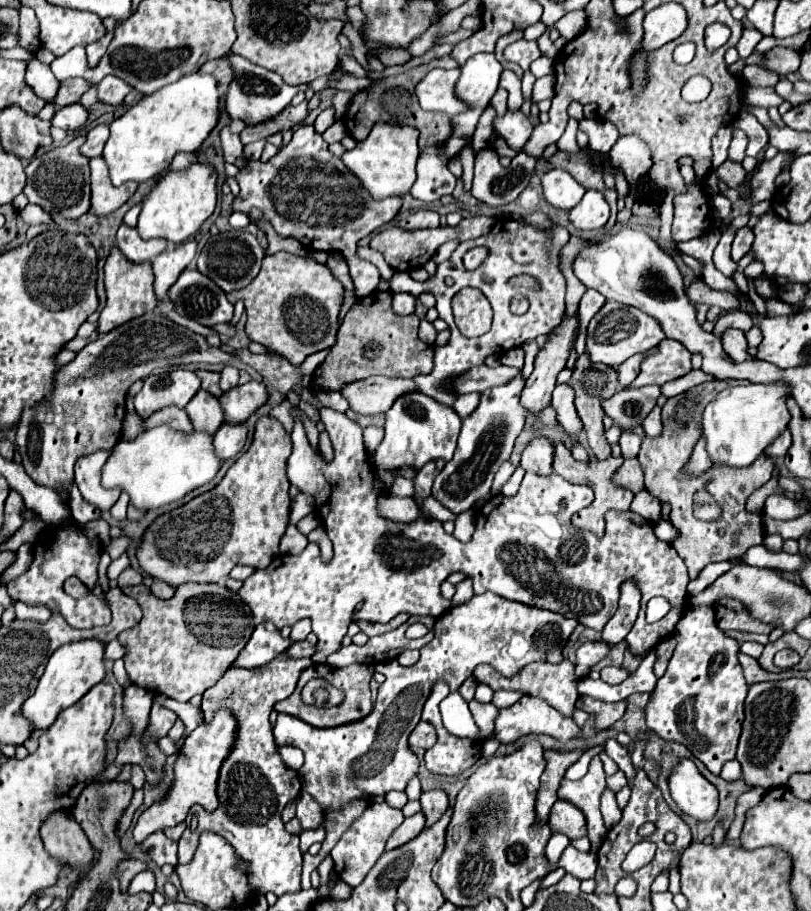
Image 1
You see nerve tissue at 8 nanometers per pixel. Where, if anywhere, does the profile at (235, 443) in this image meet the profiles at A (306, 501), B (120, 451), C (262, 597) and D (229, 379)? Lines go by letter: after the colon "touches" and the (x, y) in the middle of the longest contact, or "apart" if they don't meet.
A: apart
B: touches (214, 451)
C: apart
D: apart

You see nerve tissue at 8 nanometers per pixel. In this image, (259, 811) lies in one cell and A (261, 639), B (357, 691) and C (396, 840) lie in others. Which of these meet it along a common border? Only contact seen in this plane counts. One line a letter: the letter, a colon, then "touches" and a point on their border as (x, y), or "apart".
A: touches (257, 667)
B: touches (294, 688)
C: apart

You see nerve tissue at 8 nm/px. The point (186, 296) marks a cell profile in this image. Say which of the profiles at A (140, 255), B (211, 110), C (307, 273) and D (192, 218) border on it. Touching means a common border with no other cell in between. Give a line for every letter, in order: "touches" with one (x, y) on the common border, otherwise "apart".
A: apart
B: apart
C: touches (229, 299)
D: apart

